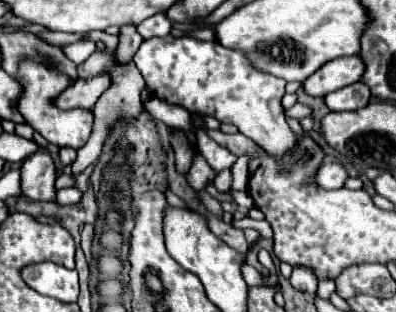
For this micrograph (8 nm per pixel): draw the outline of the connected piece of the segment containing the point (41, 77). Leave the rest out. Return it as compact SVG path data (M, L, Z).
M21 63L21 71L17 77L23 83L23 99L19 99L19 111L25 115L27 123L39 131L51 145L57 147L71 147L79 149L87 143L91 129L93 129L93 113L87 109L69 109L61 111L53 107L53 99L71 85L71 79L59 71L53 71L51 67L41 67L35 63Z

